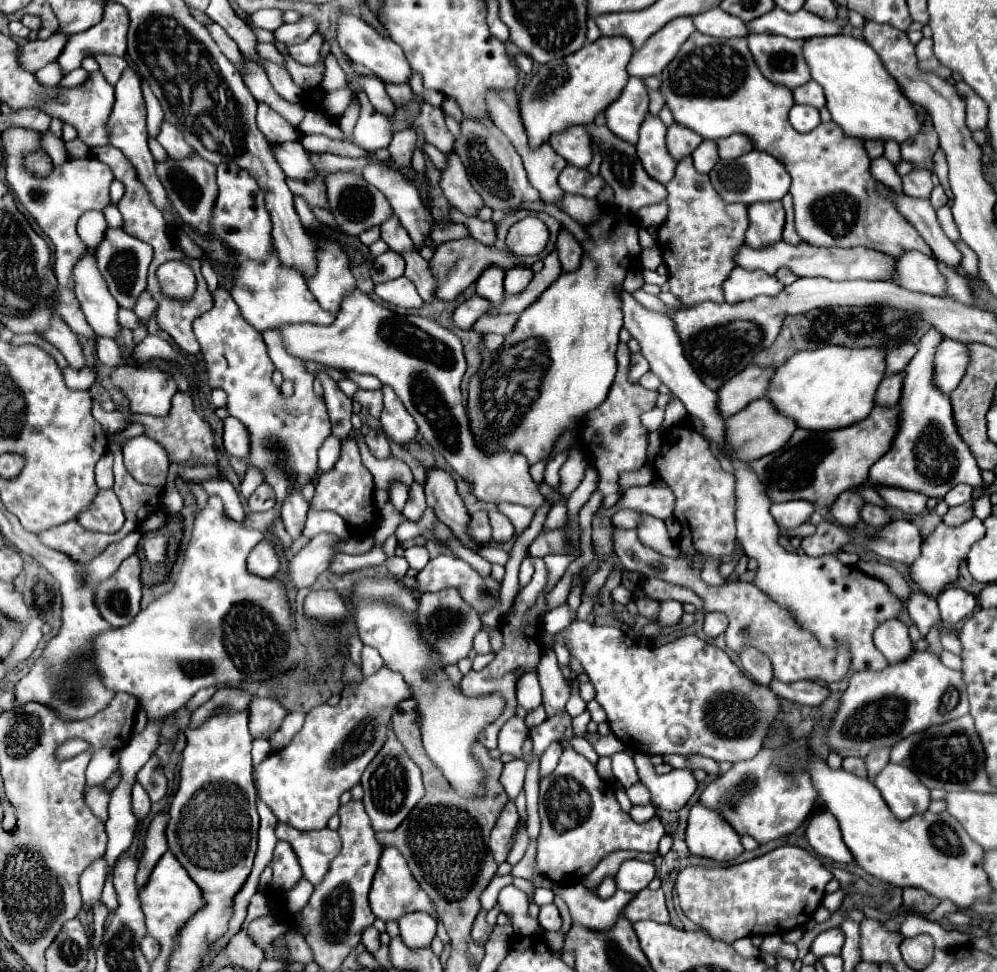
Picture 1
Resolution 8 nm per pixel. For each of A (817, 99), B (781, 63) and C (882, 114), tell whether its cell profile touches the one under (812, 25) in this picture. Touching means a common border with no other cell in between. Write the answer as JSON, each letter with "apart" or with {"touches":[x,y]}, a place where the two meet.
{"A":"apart","B":{"touches":[777,34]},"C":{"touches":[823,36]}}

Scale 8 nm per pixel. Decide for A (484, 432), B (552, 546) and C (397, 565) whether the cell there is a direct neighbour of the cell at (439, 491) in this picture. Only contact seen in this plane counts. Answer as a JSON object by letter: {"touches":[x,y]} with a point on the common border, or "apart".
{"A":"apart","B":"apart","C":"apart"}

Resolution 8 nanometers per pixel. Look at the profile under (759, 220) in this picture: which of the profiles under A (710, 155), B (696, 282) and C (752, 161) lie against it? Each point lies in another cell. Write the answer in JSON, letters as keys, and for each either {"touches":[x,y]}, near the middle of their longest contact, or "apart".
{"A":"apart","B":{"touches":[747,223]},"C":{"touches":[764,201]}}

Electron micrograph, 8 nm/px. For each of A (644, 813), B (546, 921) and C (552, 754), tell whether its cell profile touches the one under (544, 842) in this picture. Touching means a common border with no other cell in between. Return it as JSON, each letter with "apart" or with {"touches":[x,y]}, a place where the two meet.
{"A":{"touches":[640,821]},"B":"apart","C":{"touches":[556,765]}}

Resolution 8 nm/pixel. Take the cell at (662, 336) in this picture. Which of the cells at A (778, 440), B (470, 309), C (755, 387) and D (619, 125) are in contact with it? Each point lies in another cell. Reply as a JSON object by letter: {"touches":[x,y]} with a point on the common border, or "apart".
{"A":{"touches":[725,437]},"B":"apart","C":{"touches":[718,406]},"D":"apart"}

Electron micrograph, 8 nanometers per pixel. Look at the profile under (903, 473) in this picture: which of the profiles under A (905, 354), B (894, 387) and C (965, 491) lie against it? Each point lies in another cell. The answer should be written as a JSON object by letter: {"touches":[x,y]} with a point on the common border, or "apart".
{"A":{"touches":[911,358]},"B":{"touches":[902,387]},"C":{"touches":[958,484]}}

